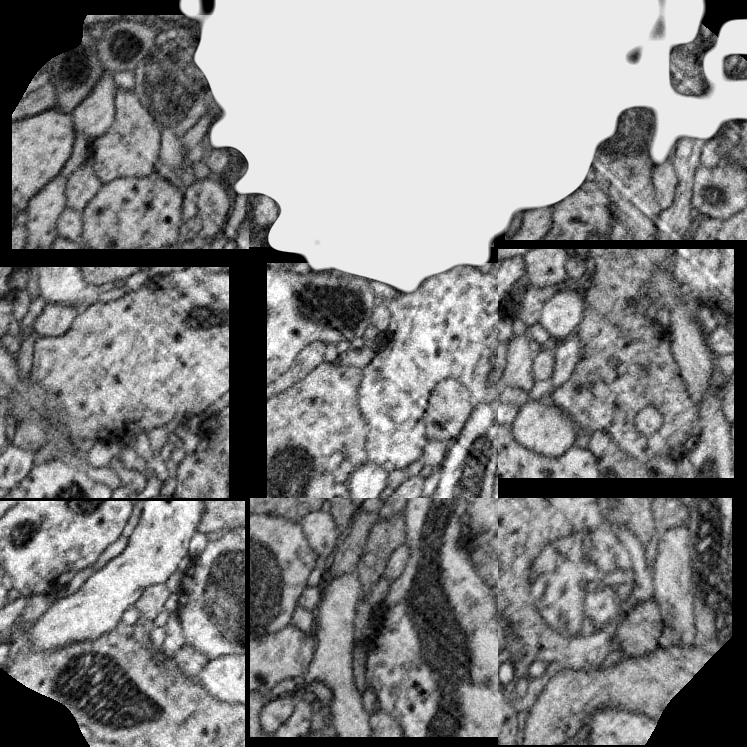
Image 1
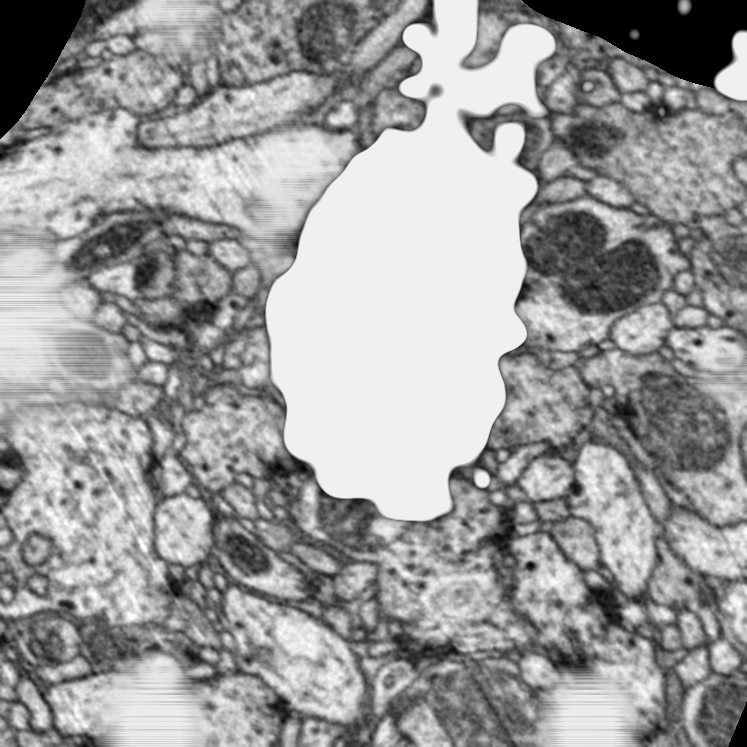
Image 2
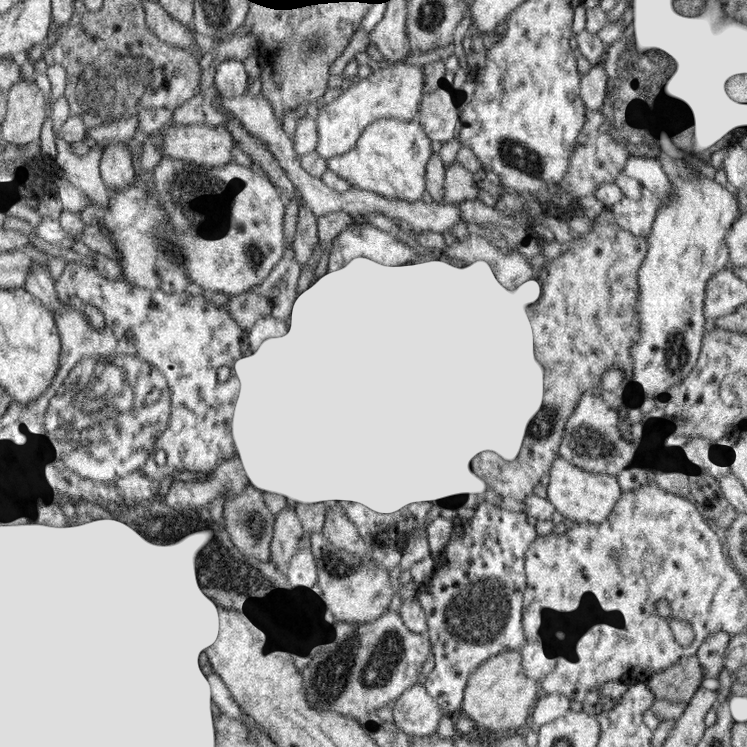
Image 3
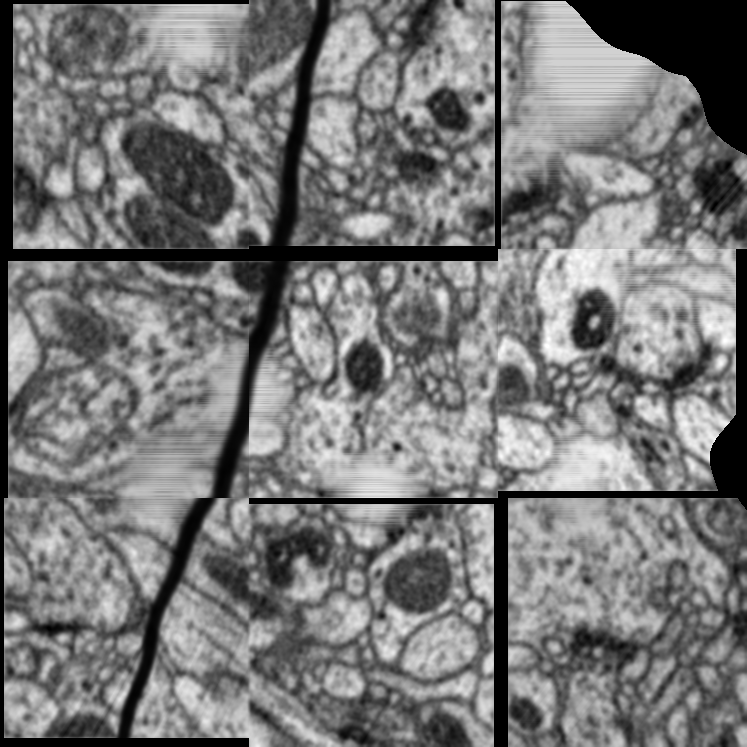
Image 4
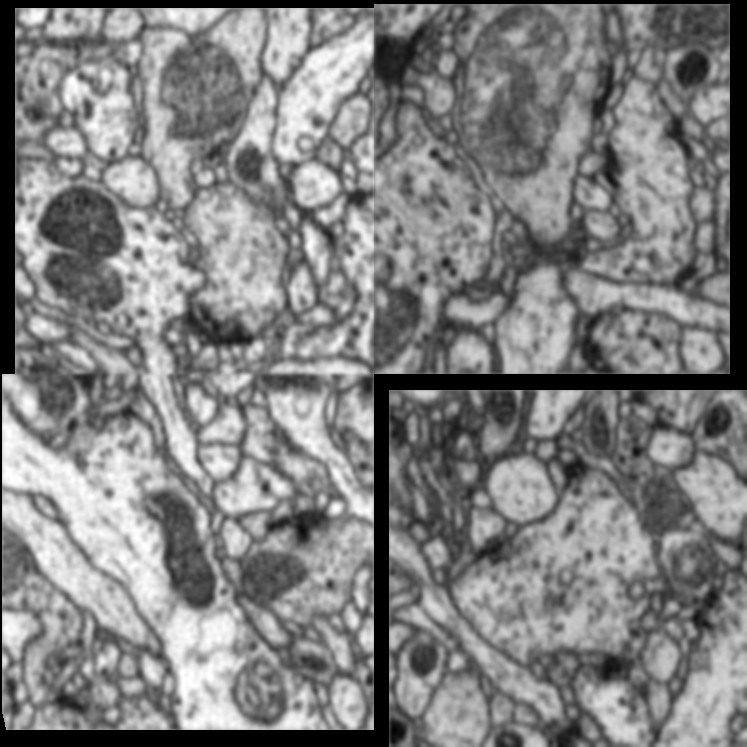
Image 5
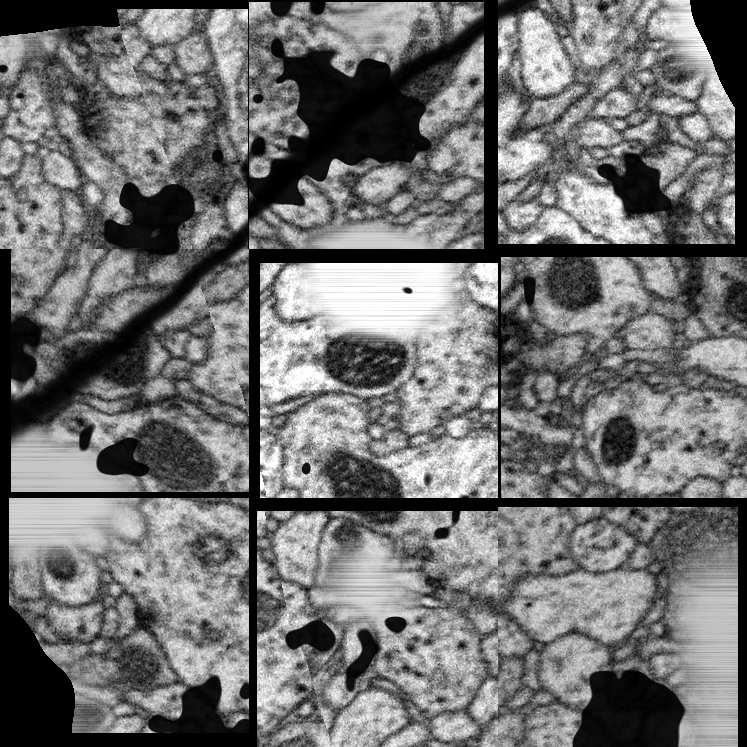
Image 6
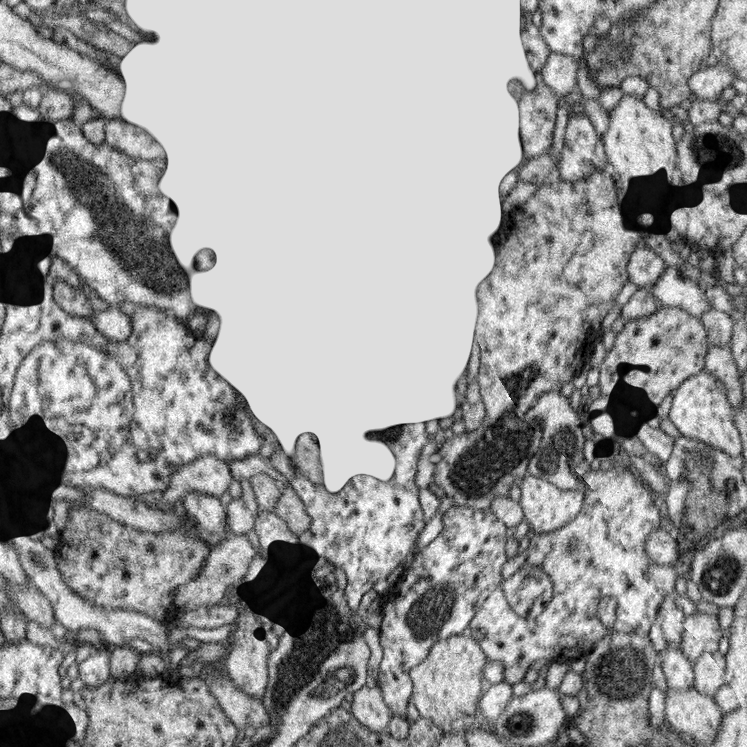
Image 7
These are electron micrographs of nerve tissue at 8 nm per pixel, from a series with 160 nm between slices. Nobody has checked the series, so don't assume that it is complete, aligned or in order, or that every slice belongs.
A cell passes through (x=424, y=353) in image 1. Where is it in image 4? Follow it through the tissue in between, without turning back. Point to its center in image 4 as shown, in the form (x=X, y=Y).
(x=327, y=419)

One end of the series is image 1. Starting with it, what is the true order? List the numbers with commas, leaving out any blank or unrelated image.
1, 7, 6, 3, 4, 2, 5

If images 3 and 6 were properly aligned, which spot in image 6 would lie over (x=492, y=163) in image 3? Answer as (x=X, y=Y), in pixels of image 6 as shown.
(x=612, y=393)

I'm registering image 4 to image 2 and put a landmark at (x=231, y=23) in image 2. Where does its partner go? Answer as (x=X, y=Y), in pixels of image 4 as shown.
(x=79, y=622)

